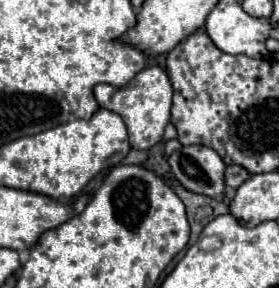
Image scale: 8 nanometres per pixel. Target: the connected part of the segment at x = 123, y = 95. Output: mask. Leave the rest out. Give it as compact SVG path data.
M149 66L143 72L139 72L131 82L125 86L109 86L99 84L95 86L95 98L101 108L107 108L115 114L119 114L129 130L129 144L135 150L149 150L163 138L163 130L169 124L171 118L171 106L173 106L173 84L165 68Z

